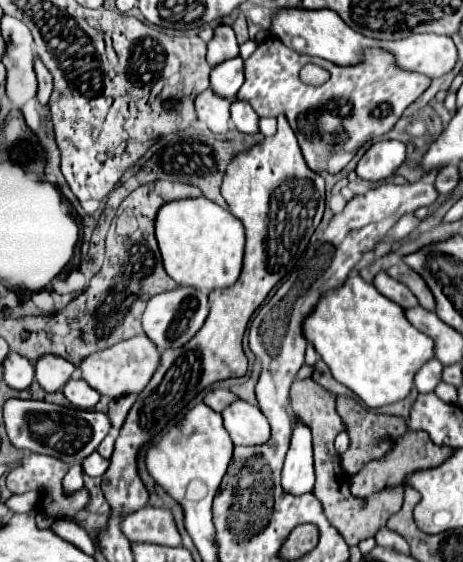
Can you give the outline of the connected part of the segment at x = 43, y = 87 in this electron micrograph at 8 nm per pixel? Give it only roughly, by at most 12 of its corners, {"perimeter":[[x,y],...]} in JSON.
{"perimeter":[[36,57],[34,69],[38,77],[38,101],[48,105],[52,93],[52,75]]}

